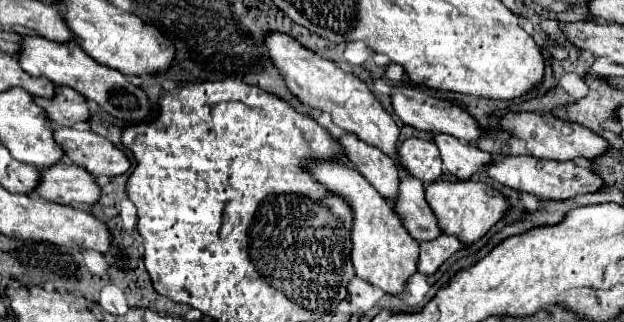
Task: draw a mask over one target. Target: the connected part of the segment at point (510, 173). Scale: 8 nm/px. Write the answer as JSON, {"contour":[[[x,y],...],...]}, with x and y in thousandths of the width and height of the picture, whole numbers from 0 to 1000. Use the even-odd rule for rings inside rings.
{"contour":[[[838,478],[800,484],[800,491],[793,491],[793,503],[787,503],[777,522],[777,534],[790,559],[803,565],[806,578],[816,578],[832,596],[851,596],[873,621],[902,621],[902,615],[918,615],[925,602],[954,596],[966,571],[966,559],[944,516],[938,522],[938,516],[925,516],[915,497],[896,503],[896,497],[870,497],[870,491],[857,491],[857,484],[838,484]]]}

